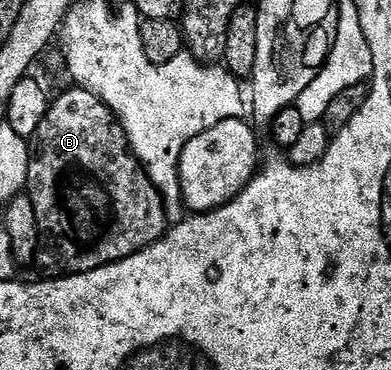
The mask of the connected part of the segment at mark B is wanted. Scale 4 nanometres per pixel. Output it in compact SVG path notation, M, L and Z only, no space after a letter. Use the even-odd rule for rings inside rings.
M70 87L70 92L65 92L61 97L54 99L49 105L47 114L43 114L43 122L39 122L39 130L31 137L31 155L29 158L29 182L27 194L35 206L35 218L39 222L41 231L41 246L37 254L36 263L46 268L46 273L58 276L74 276L91 270L99 270L108 264L119 262L147 246L151 246L156 240L160 240L167 231L169 219L165 213L165 200L161 192L155 190L151 178L145 173L143 165L137 161L137 155L129 147L129 139L118 122L117 116L112 108L105 105L105 101L91 94L86 88Z

